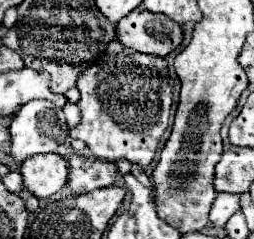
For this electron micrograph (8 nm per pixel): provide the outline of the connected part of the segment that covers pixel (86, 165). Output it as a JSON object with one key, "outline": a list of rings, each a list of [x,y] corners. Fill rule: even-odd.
{"outline":[[[67,153],[67,167],[69,167],[69,189],[75,195],[99,189],[99,187],[109,187],[115,181],[117,175],[117,165],[107,163],[107,161],[97,161],[97,159],[85,159],[77,153]]]}

